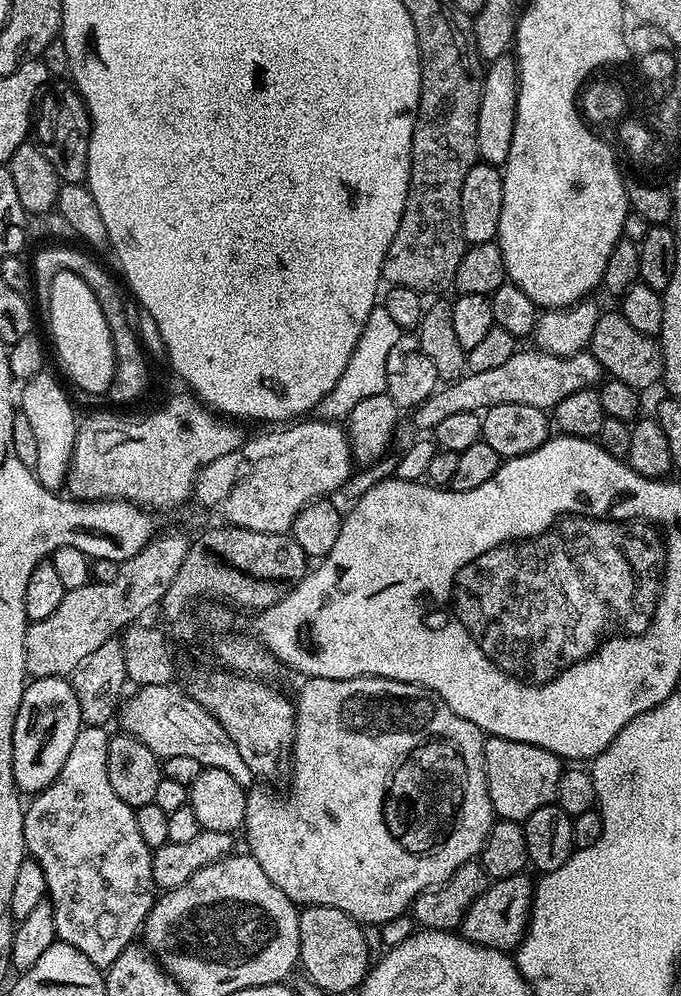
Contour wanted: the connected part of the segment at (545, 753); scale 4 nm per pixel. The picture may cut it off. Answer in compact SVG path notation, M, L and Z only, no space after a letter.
M488 736L484 741L484 773L492 811L501 820L523 822L534 810L553 803L558 790L562 761L550 750L530 742L514 742L510 738Z

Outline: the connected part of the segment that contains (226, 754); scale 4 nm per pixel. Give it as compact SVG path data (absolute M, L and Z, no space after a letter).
M168 684L137 687L136 693L132 697L129 695L119 709L120 728L142 742L143 746L149 747L156 757L179 754L182 758L198 758L201 766L226 770L234 782L251 785L254 777L250 766L246 766L234 742L230 742L230 734L226 734L219 722L209 712L202 710L202 706L198 706L191 696L172 687Z

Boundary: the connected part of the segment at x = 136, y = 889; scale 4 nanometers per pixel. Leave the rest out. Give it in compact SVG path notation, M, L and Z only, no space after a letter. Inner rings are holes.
M104 726L81 727L78 738L74 738L74 747L70 749L70 754L62 765L62 770L58 770L58 778L54 778L54 782L50 782L50 786L46 786L42 791L35 793L31 797L32 805L29 803L24 809L24 847L27 855L36 860L38 866L42 868L42 874L48 888L46 896L52 905L56 940L61 944L74 946L74 950L82 950L82 954L86 954L86 958L90 958L90 962L94 962L94 966L101 970L107 970L114 962L114 958L118 958L118 954L122 954L122 950L133 943L132 938L135 934L137 937L137 934L143 929L148 912L158 899L158 889L152 873L153 849L148 848L146 842L142 842L142 833L138 830L134 809L121 798L118 798L110 784L110 775L107 773L108 742L110 739L108 730Z

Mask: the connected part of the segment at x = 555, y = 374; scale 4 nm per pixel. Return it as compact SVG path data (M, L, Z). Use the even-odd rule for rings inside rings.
M517 350L503 366L498 366L494 370L468 372L459 380L445 383L444 389L441 387L436 390L415 409L417 426L434 430L438 422L442 422L442 418L448 417L449 414L463 412L480 414L490 406L502 406L502 402L519 402L525 406L538 406L551 410L567 395L574 394L578 390L596 388L601 383L602 369L591 351L575 352L569 356L539 350L531 351Z

